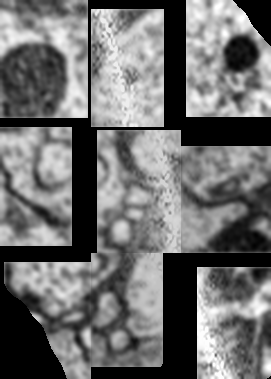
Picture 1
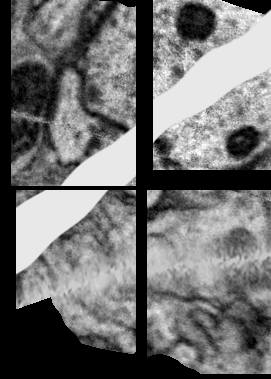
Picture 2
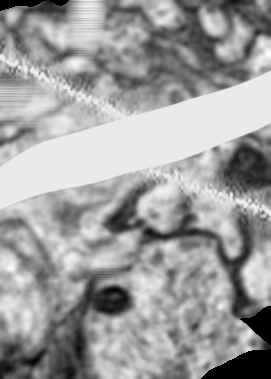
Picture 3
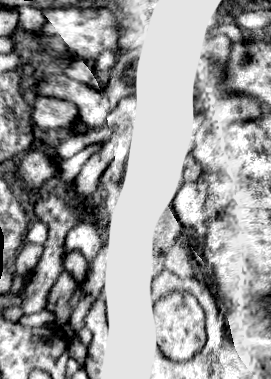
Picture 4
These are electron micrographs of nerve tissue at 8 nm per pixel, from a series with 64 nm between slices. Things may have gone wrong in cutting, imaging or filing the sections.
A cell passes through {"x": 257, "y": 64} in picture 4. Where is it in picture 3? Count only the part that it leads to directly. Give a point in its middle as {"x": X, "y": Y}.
{"x": 265, "y": 270}

